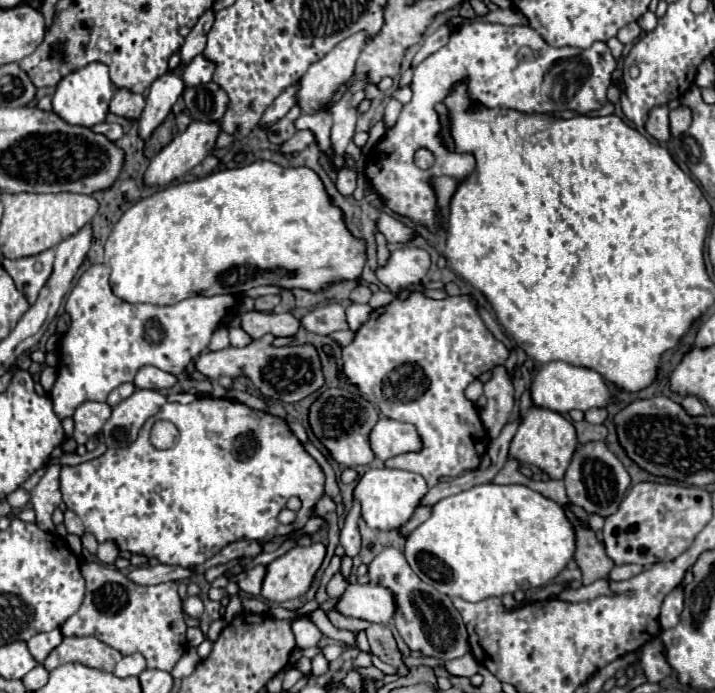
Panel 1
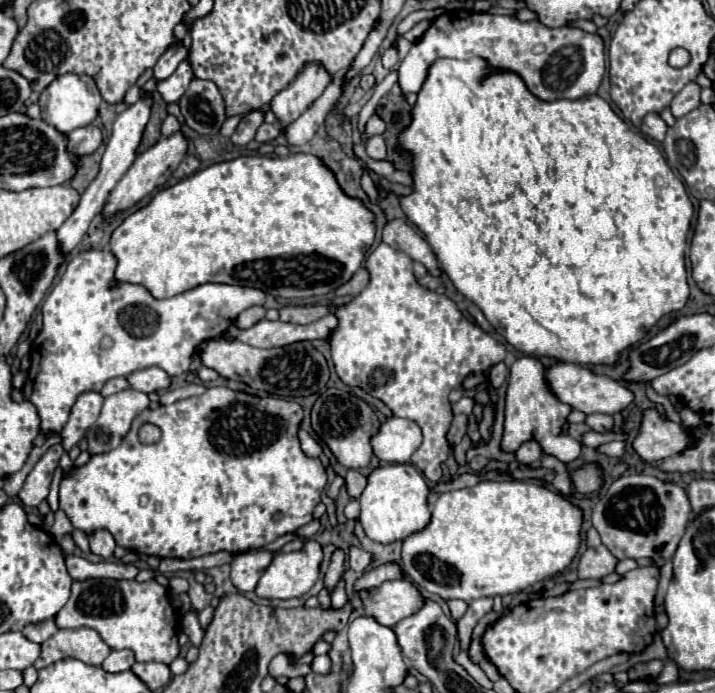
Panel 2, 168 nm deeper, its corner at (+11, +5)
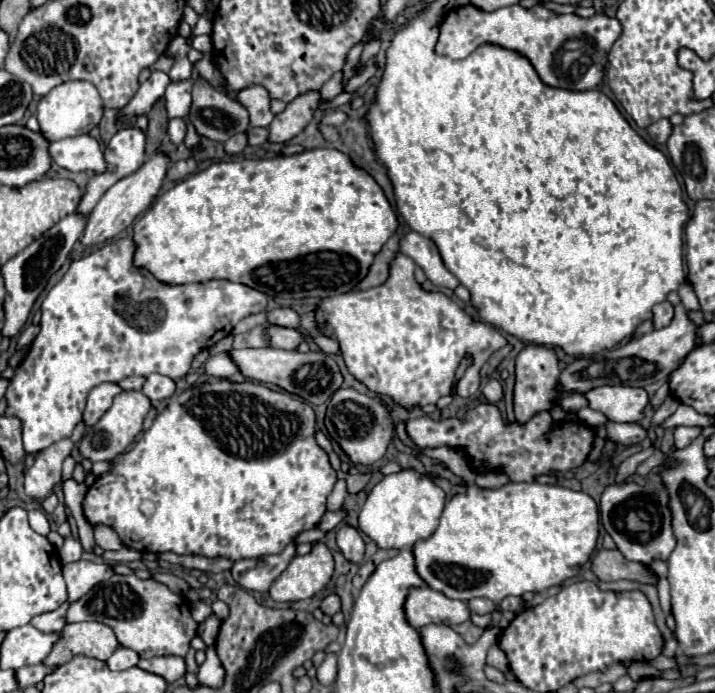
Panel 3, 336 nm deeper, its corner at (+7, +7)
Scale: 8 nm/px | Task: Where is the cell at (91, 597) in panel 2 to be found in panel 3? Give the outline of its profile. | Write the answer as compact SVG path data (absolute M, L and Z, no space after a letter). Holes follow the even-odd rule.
M114 575L108 583L94 585L84 597L72 601L66 615L68 623L98 621L108 625L122 647L138 651L140 657L176 655L184 657L190 649L190 639L196 629L196 621L190 615L190 605L182 595L172 593L164 583L154 579L138 579L136 575Z

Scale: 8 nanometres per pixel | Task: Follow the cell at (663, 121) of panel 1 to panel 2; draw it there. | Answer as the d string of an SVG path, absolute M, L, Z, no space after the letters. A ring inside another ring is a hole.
M650 113L650 115L646 115L644 117L644 121L642 121L642 133L646 135L646 137L650 137L650 139L654 139L654 141L664 141L664 135L666 135L666 123L660 119L660 115L656 115L656 113Z

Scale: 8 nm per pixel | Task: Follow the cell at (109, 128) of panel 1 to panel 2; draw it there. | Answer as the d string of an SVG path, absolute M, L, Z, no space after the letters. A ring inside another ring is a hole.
M96 125L80 127L80 129L74 129L72 133L68 133L66 141L68 141L68 151L80 159L80 157L92 155L100 147L102 131Z

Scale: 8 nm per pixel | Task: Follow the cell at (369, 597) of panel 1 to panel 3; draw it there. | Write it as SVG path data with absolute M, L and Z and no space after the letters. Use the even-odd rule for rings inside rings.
M428 585L412 587L408 591L404 613L408 623L416 629L428 623L444 623L454 627L470 617L468 605L464 601L448 599L444 593L434 591Z

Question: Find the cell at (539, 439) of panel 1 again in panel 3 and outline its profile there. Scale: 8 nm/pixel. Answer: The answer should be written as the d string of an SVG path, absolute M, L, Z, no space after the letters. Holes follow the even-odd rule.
M528 345L516 355L516 385L514 385L514 415L520 425L528 423L536 413L552 411L554 405L562 407L566 413L576 413L588 405L588 401L580 393L558 393L558 379L560 367L556 353L552 349L540 345Z

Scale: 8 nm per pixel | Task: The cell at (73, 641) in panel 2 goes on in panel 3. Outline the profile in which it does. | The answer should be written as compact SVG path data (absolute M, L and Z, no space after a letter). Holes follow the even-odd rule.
M72 623L60 631L60 639L52 647L44 665L58 667L74 655L86 655L106 661L118 649L114 631L104 623Z

